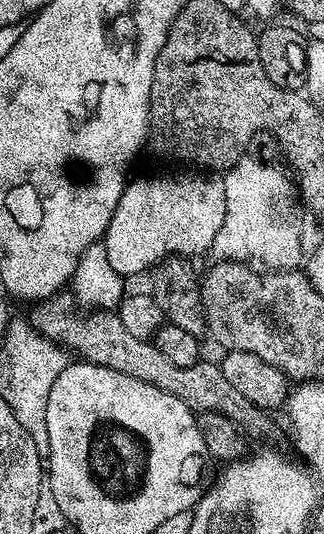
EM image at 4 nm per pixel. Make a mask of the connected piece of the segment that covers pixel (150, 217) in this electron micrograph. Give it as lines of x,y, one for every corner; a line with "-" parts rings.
182,174
179,178
138,178
127,185
126,191
120,196
120,204
116,204
116,212
112,212
112,220
108,224
104,235
104,245
108,264
117,274
129,276
129,274
142,274
154,268
157,264
162,263
171,256
192,256
190,254
202,254
211,249
216,240
216,232
220,232
220,224
224,224
224,212
226,211
226,201
224,200
224,184
222,178
218,176
206,176
210,178
189,178
188,175

